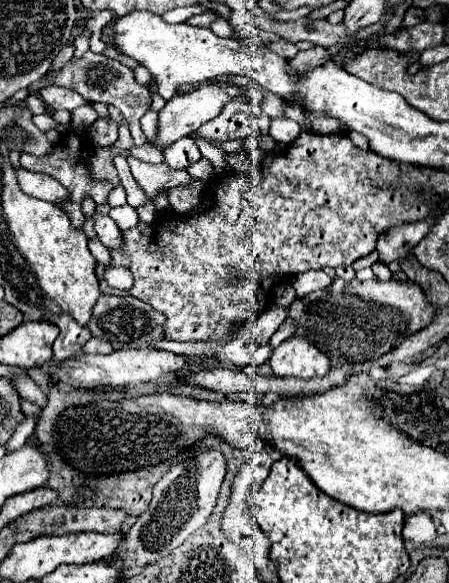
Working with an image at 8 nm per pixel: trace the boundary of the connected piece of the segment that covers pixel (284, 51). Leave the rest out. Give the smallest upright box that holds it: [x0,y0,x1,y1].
[270,41,298,59]

